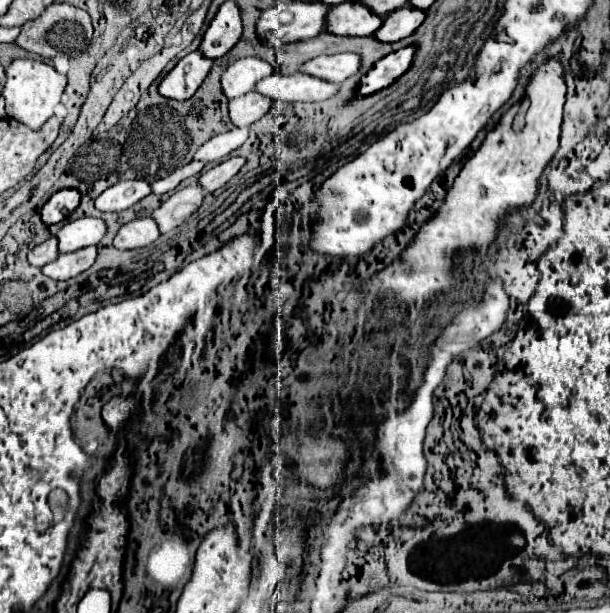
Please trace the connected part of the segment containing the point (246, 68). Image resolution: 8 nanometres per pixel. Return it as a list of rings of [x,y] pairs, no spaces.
[[[244,57],[234,61],[222,75],[222,89],[228,99],[254,91],[254,85],[276,69],[260,57]]]

